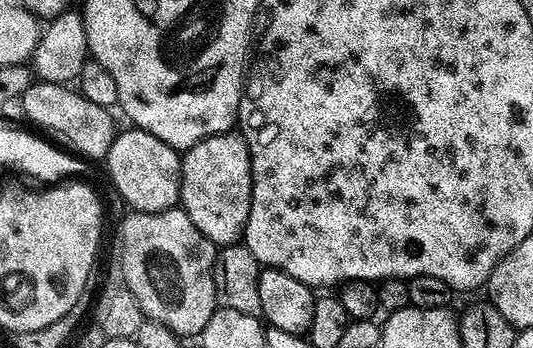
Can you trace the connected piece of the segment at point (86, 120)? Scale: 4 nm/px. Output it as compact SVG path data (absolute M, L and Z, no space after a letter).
M34 81L20 98L22 111L39 132L45 133L58 147L81 157L83 160L105 160L116 134L114 119L107 108L88 101L82 92L61 83Z

